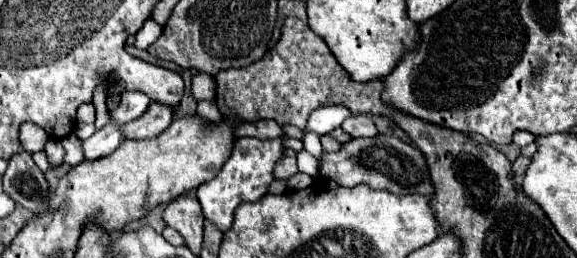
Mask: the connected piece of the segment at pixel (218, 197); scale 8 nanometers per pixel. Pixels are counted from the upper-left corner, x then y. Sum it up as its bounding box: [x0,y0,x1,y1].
[197,137,283,233]

